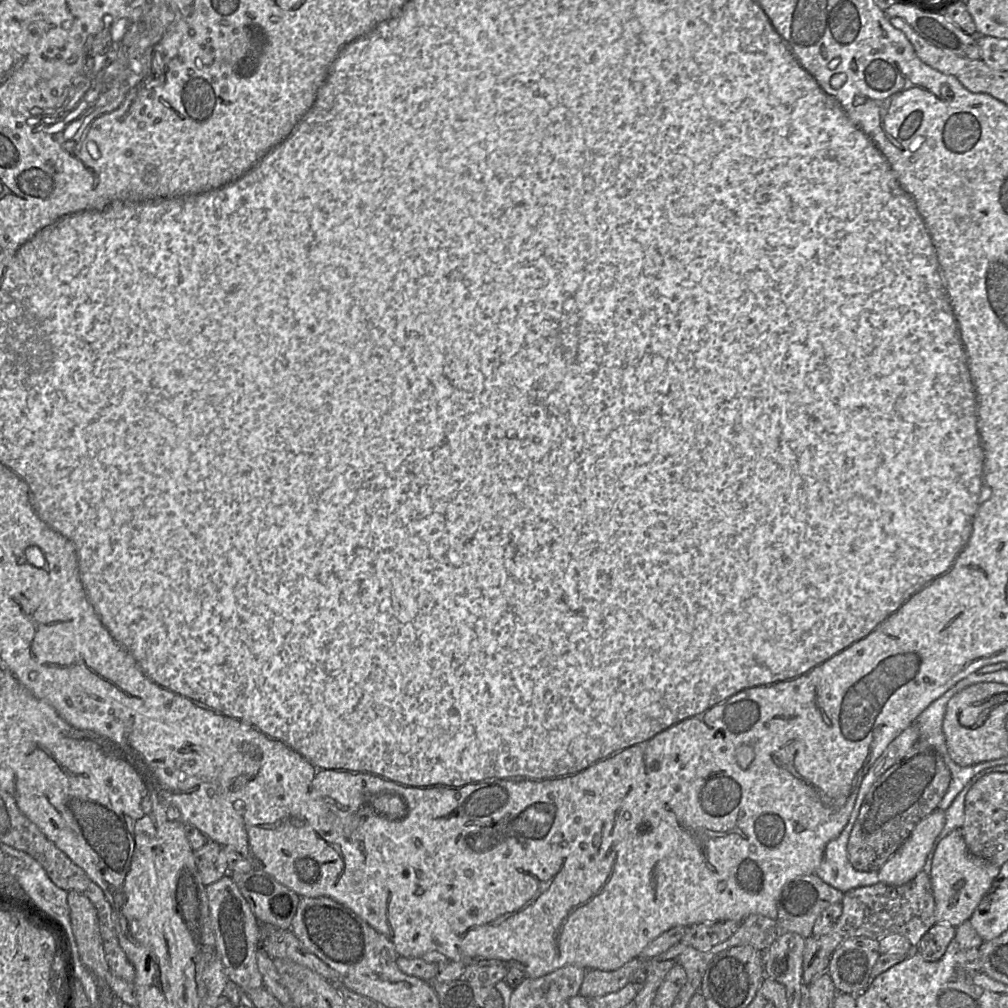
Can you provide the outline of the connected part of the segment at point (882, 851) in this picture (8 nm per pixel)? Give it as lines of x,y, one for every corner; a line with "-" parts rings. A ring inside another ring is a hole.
916,742
905,754
905,757
899,761
896,767
893,767
887,773
882,775
870,788
862,807
860,809
859,816
857,817
851,834
848,839
847,843
847,854
848,859
854,869
863,872
870,872
870,871
879,871
879,869
886,863
886,861
899,849
899,847
905,842
905,840
909,837
913,829
916,825
922,821
925,817
927,817
930,813
938,808
940,801
942,800
943,796
947,792
949,785
951,782
951,772
947,767
943,757
928,743

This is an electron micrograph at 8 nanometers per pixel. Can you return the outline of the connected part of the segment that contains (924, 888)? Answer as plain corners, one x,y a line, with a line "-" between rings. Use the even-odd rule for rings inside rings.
920,871
909,882
899,885
877,883
872,886
858,887
844,893
842,899
842,914
831,929
820,936
810,936
805,939
803,954
803,984
807,987
816,977
826,972
832,953
845,940
853,937
867,937
880,940
889,934
900,934
908,939
914,949
923,935
936,923
935,901
931,888
930,876

